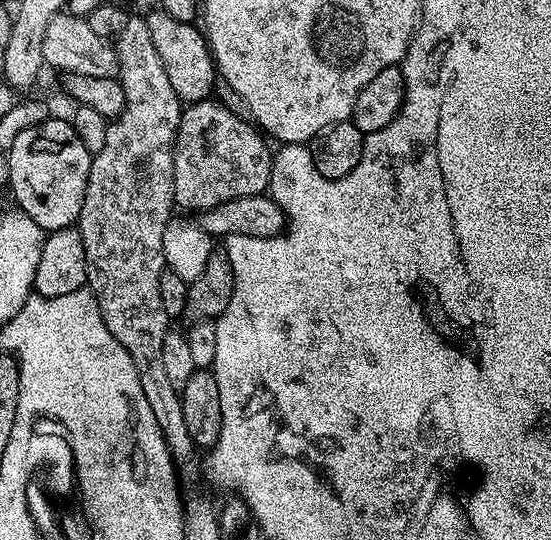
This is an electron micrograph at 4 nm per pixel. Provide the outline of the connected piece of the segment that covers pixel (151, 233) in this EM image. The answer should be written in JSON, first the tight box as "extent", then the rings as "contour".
{"extent":[76,16,200,487],"contour":[[[130,16],[127,17],[126,23],[124,24],[124,32],[120,32],[116,39],[116,49],[118,52],[118,78],[121,81],[124,90],[124,100],[126,103],[124,104],[123,111],[117,116],[117,118],[113,119],[107,125],[107,132],[108,136],[104,139],[104,148],[100,148],[100,152],[96,155],[93,155],[90,159],[90,171],[88,172],[88,188],[84,192],[84,208],[80,212],[80,216],[78,217],[76,223],[76,229],[78,230],[80,236],[83,237],[83,246],[84,246],[84,260],[87,261],[87,280],[86,286],[89,287],[91,293],[94,294],[95,300],[98,301],[99,310],[102,313],[104,324],[107,325],[107,328],[110,332],[112,332],[112,336],[116,338],[127,349],[128,355],[132,358],[132,363],[135,364],[136,372],[139,373],[139,380],[140,380],[140,387],[143,389],[144,396],[147,397],[148,405],[152,408],[152,413],[156,416],[156,422],[159,424],[159,428],[162,429],[163,435],[166,438],[167,446],[170,449],[171,456],[174,458],[174,467],[177,470],[178,481],[181,483],[183,487],[186,486],[194,486],[198,482],[198,474],[200,478],[200,458],[198,462],[198,454],[199,451],[196,449],[194,441],[192,440],[192,436],[188,436],[188,427],[184,425],[184,408],[182,407],[182,400],[179,394],[179,391],[174,387],[172,384],[172,380],[168,380],[168,376],[166,375],[166,371],[164,369],[164,336],[166,335],[167,330],[171,329],[172,326],[172,319],[167,316],[164,312],[164,303],[160,301],[160,276],[162,275],[163,270],[166,269],[166,261],[164,260],[164,228],[169,224],[172,211],[175,209],[174,205],[174,141],[176,140],[176,132],[178,131],[178,125],[180,124],[180,120],[182,119],[182,112],[184,109],[184,104],[181,102],[180,99],[176,96],[175,90],[172,88],[172,84],[168,81],[168,76],[164,72],[164,64],[160,60],[160,55],[157,54],[156,48],[152,45],[152,35],[148,32],[148,24],[146,23],[145,17],[142,16]]]}

